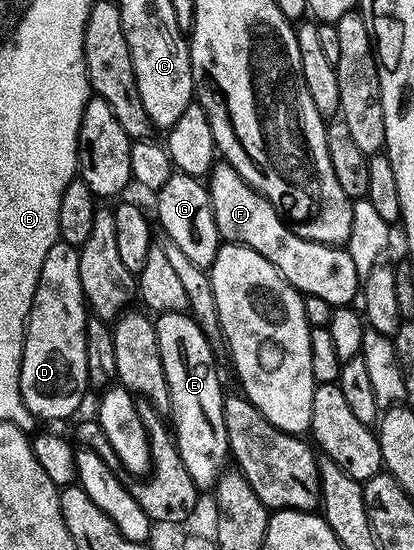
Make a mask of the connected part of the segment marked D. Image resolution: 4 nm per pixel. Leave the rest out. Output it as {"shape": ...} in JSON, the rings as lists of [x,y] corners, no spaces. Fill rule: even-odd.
{"shape":[[[62,242],[49,246],[49,254],[45,254],[41,278],[33,294],[31,312],[27,316],[19,371],[21,398],[31,415],[40,421],[63,420],[83,404],[83,395],[89,391],[85,366],[85,326],[88,319],[89,309],[81,290],[78,248]]]}

